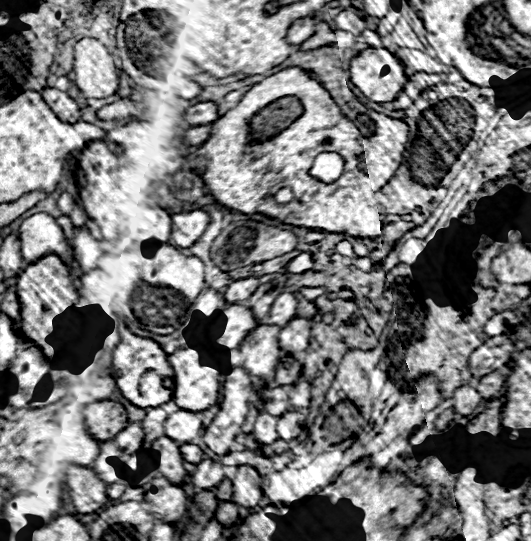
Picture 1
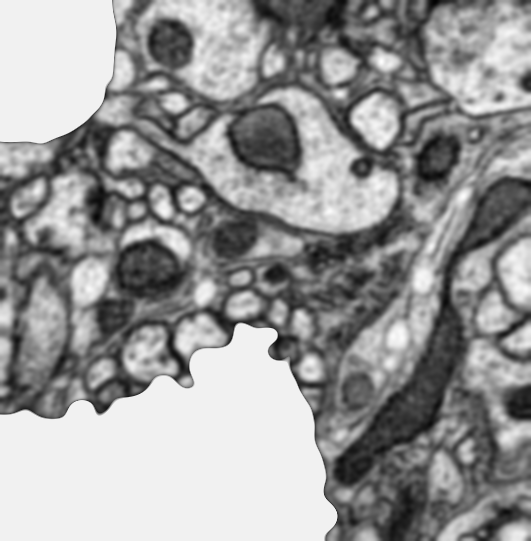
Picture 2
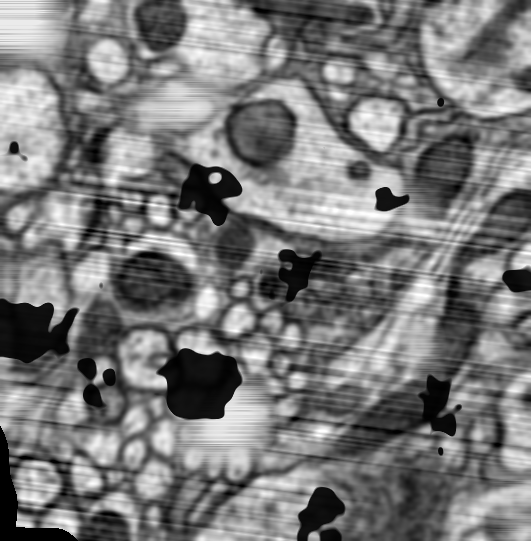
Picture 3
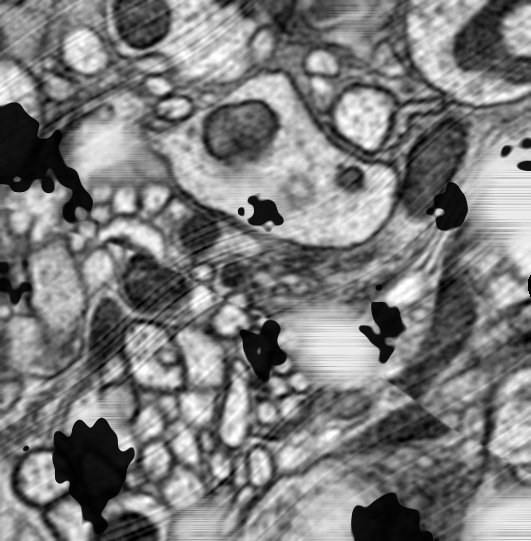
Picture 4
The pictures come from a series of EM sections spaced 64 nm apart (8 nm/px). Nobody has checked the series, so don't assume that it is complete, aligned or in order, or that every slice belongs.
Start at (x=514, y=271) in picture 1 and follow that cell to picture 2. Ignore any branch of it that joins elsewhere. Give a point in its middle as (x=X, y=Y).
(x=495, y=316)

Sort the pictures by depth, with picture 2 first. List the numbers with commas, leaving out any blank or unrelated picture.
2, 3, 4, 1

